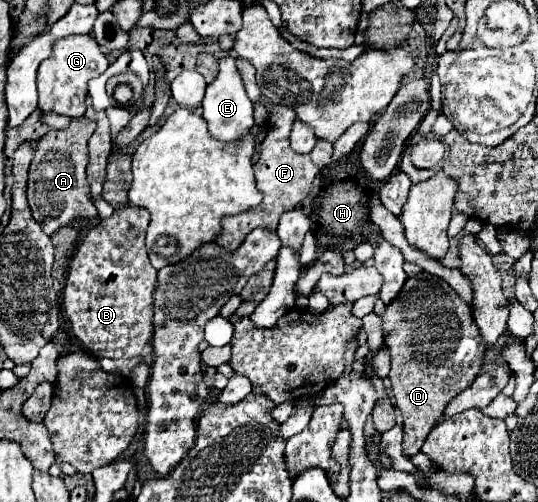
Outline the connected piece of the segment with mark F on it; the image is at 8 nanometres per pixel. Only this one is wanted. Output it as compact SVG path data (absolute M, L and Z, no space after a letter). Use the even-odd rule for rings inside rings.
M255 104L255 122L257 120L265 120L269 126L273 126L265 140L259 144L259 158L255 162L255 178L257 178L257 190L263 192L263 202L259 206L255 206L251 212L243 212L243 214L235 214L235 216L225 216L223 218L223 230L221 236L215 240L221 248L233 252L237 250L245 236L255 230L255 228L269 228L269 230L277 230L279 224L279 216L285 210L295 208L301 200L307 198L307 194L311 192L311 184L315 180L315 176L327 166L331 164L331 154L333 154L333 145L319 139L315 148L309 154L297 154L291 150L289 146L289 132L293 126L293 120L297 118L293 108L289 106L273 106L271 112L267 112L267 104Z

